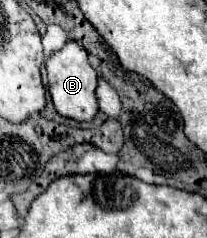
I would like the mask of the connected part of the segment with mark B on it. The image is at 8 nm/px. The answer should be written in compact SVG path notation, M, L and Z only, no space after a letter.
M67 40L65 46L57 52L53 52L47 62L47 80L49 80L49 92L53 98L53 104L57 112L65 118L73 118L77 122L89 122L97 114L97 100L95 100L95 88L97 88L97 72L91 68L87 60L85 48L81 48L75 40Z

